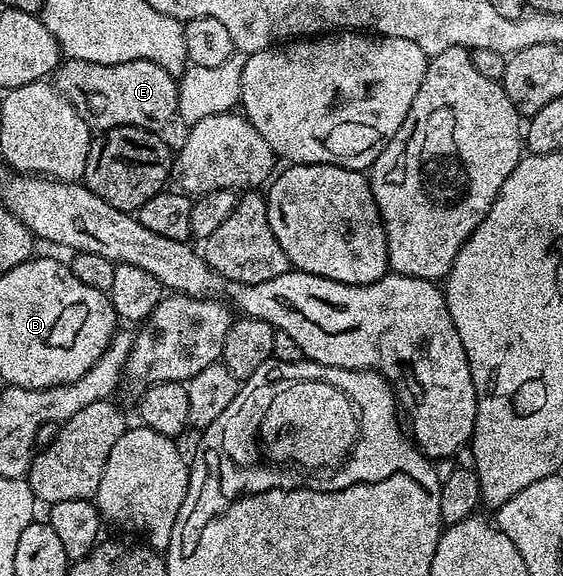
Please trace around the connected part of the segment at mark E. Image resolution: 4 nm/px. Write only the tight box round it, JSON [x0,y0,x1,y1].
[53,59,179,133]

